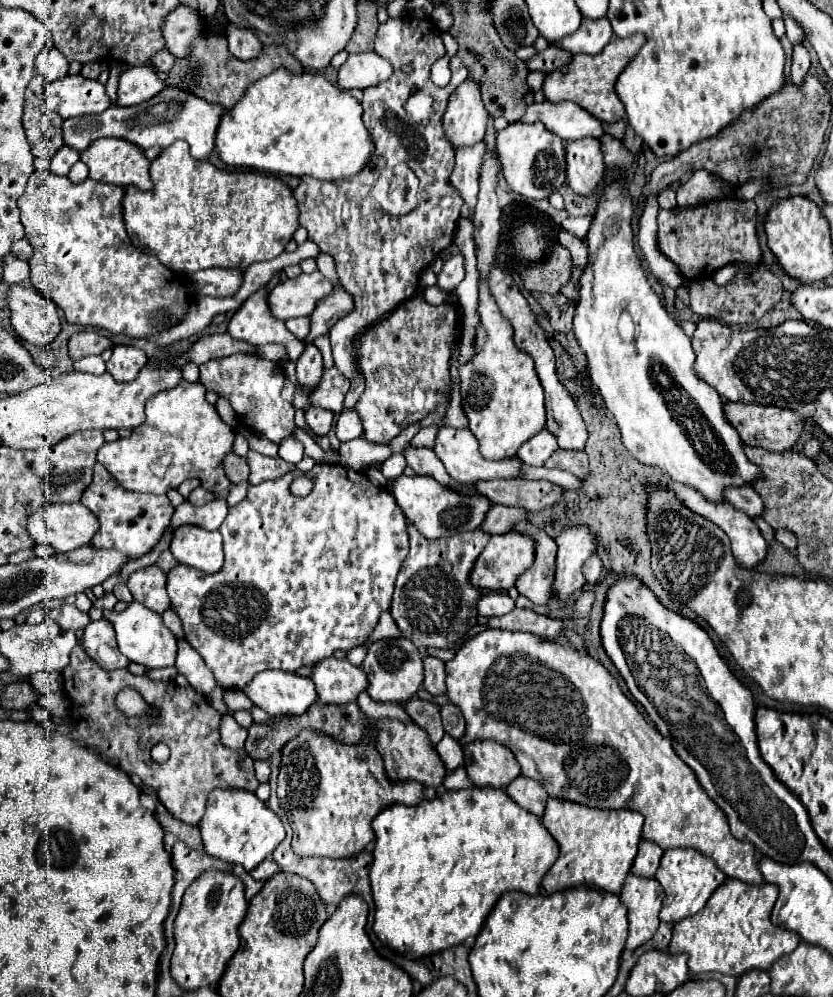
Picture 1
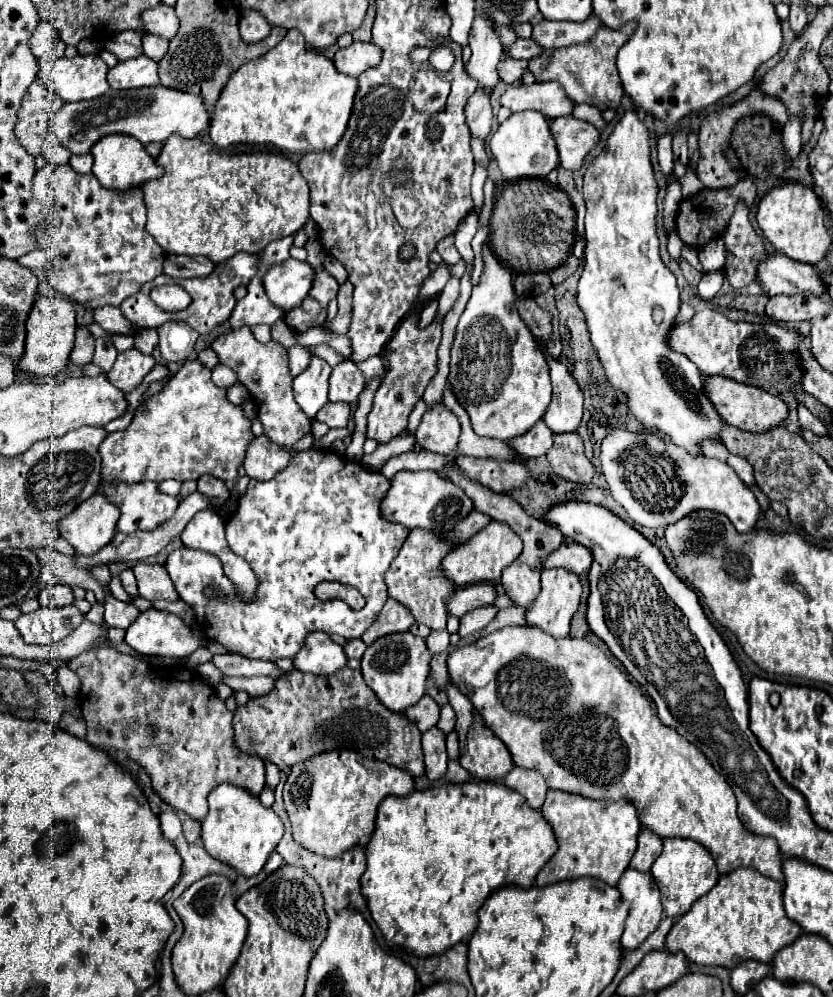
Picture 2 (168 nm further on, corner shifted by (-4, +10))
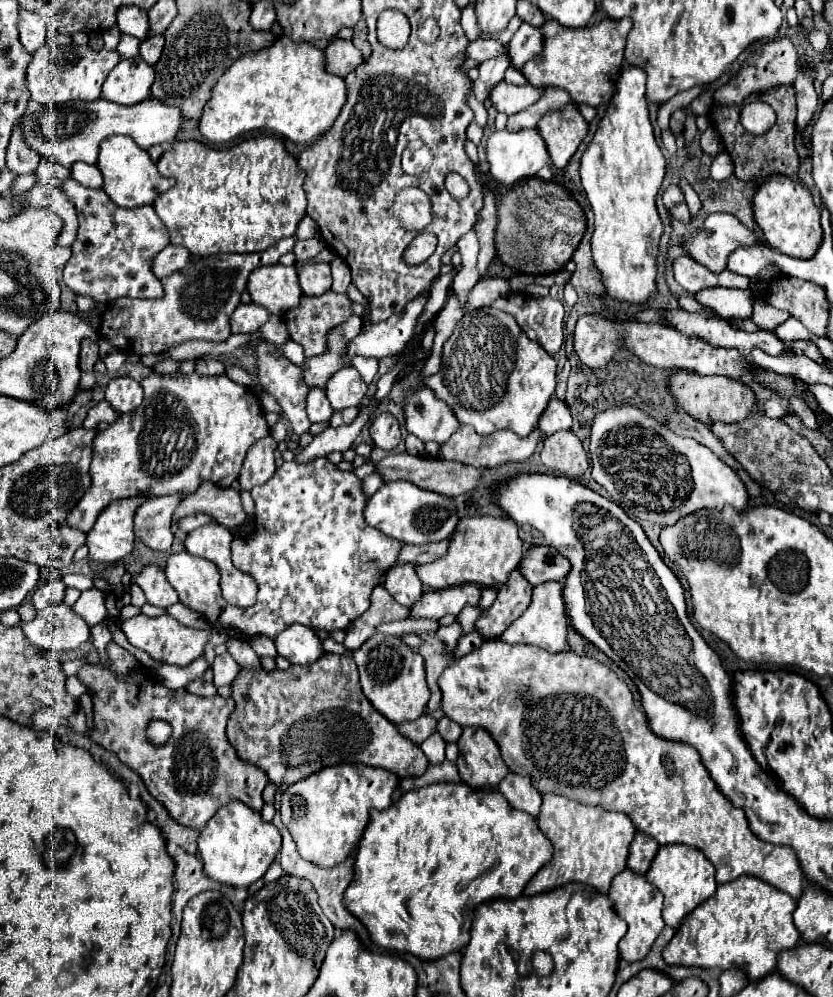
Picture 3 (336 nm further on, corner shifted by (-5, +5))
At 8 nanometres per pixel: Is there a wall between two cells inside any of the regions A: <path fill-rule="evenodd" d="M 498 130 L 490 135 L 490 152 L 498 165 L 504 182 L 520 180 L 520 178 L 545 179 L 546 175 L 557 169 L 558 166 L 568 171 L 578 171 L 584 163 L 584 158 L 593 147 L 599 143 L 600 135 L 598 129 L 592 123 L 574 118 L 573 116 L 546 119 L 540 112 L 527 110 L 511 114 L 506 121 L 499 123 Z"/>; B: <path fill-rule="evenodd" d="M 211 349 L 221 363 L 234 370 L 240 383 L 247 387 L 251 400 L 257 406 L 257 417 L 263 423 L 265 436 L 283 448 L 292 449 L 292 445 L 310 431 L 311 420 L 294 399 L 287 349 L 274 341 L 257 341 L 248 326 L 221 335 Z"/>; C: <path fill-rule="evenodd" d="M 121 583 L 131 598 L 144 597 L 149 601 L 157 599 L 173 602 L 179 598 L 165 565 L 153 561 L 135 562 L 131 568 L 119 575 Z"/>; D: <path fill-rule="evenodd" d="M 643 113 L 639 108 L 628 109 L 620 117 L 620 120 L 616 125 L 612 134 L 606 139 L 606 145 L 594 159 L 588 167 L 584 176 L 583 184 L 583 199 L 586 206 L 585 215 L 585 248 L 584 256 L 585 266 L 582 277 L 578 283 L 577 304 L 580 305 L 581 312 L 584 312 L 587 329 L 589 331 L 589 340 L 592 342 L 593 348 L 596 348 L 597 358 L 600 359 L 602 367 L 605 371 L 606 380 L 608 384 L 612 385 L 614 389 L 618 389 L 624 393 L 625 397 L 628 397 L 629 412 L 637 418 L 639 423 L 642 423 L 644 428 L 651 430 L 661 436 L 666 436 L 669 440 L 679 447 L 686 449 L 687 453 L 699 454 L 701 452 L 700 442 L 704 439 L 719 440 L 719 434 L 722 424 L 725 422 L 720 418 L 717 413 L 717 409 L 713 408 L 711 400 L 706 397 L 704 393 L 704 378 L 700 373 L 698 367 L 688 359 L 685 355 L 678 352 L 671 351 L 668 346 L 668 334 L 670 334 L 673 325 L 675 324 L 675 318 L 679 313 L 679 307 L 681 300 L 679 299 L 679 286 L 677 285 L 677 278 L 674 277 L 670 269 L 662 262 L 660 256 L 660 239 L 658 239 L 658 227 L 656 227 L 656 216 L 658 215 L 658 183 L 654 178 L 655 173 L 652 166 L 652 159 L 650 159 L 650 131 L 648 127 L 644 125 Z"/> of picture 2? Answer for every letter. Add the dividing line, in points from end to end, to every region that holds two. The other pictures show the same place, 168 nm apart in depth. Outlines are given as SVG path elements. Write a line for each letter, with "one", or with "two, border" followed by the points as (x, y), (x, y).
A: two, border (549, 120), (549, 130), (555, 143), (559, 165)
B: one
C: two, border (131, 567), (135, 581), (139, 595)
D: one

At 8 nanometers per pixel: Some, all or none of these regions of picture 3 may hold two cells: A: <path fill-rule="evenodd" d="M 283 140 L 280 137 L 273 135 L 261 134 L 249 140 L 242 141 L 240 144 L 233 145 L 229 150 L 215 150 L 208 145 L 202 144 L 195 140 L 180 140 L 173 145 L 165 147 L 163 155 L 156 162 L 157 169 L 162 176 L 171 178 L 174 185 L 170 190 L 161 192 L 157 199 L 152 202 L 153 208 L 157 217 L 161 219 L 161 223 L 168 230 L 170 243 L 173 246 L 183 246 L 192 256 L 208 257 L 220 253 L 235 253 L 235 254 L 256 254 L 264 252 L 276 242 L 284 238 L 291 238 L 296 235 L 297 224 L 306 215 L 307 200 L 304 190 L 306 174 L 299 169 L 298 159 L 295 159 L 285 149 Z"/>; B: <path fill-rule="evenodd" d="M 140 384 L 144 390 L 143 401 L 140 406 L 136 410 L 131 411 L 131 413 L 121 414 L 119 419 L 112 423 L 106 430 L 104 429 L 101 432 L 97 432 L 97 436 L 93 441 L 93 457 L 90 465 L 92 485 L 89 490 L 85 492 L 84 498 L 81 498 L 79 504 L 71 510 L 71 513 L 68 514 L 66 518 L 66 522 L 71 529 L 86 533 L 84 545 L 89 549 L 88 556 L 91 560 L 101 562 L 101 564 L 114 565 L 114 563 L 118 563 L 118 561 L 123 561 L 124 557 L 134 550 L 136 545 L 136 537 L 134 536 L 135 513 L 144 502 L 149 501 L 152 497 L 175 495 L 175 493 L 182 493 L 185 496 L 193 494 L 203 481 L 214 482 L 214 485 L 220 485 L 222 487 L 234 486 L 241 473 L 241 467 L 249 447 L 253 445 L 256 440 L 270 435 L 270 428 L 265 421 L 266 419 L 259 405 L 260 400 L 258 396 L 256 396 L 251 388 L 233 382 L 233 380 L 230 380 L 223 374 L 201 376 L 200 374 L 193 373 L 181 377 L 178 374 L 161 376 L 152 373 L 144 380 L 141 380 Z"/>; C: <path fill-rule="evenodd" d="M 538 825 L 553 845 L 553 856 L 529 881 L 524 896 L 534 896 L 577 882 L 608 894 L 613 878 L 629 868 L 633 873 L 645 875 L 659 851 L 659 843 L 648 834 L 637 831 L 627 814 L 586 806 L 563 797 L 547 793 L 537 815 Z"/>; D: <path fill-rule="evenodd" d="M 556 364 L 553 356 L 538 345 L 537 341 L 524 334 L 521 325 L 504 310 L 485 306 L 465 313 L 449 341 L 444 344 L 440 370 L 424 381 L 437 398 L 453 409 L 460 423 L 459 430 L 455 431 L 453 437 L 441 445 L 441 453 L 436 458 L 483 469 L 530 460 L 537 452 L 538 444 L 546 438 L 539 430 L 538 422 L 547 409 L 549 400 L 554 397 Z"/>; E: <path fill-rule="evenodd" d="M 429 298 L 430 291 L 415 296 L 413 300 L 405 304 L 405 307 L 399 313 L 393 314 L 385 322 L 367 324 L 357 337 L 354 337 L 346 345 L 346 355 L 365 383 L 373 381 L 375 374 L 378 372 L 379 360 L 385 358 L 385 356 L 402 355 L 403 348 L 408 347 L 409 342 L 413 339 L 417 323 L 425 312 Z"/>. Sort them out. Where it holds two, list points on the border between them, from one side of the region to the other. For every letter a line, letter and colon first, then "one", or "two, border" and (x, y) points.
A: one
B: two, border (151, 497), (148, 494), (138, 494), (112, 500), (97, 515), (87, 533)
C: two, border (637, 831), (628, 847), (627, 867)
D: two, border (460, 425), (470, 425), (481, 435), (497, 429), (509, 429), (521, 437), (538, 427)
E: two, border (350, 359), (357, 354), (371, 356), (378, 361)

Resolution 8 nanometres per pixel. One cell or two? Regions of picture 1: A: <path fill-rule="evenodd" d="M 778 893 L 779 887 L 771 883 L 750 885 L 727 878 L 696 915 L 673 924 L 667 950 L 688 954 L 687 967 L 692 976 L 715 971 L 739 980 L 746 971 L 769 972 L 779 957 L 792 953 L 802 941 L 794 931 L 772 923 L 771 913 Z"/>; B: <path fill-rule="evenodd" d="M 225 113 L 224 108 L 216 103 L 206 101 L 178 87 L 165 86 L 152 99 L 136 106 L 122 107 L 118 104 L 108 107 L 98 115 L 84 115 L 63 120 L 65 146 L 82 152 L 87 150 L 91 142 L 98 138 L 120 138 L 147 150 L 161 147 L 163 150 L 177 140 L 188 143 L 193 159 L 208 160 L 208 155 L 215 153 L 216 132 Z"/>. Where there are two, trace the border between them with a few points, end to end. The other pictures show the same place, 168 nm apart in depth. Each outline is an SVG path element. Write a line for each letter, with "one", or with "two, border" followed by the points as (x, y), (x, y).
A: one
B: one

